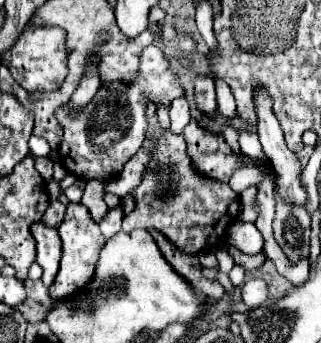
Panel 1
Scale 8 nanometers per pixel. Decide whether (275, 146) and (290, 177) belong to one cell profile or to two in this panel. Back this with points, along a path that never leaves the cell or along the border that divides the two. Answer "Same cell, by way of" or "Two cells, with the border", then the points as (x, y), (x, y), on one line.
Same cell, by way of (284, 162)

